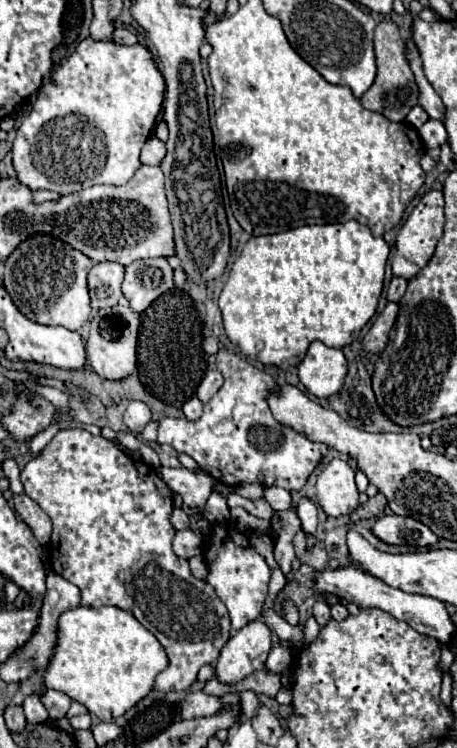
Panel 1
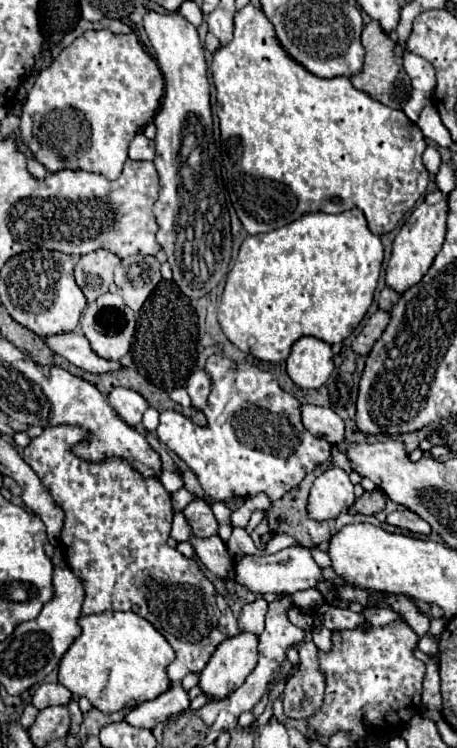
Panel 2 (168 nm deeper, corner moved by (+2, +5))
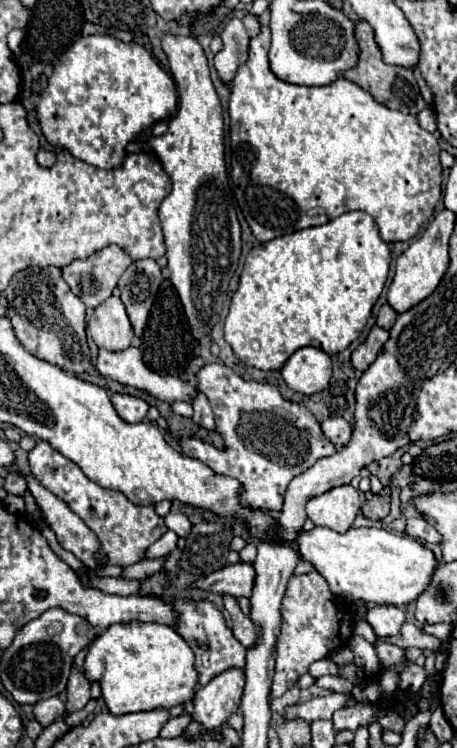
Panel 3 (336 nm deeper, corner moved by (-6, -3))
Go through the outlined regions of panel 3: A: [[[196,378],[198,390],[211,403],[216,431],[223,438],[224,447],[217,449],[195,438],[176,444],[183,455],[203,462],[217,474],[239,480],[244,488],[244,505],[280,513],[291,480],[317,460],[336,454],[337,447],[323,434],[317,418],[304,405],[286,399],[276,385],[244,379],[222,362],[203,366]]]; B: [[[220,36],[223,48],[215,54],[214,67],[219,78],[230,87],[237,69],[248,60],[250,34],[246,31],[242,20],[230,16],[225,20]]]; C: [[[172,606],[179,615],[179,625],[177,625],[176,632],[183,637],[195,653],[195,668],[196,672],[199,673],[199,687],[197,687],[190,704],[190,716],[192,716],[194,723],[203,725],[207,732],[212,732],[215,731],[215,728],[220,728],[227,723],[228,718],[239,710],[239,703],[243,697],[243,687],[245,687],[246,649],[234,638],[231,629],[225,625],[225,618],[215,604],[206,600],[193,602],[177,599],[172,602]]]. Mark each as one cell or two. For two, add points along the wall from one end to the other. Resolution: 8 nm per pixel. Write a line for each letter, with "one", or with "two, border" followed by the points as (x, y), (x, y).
A: one
B: one
C: two, border (243, 669), (235, 667), (225, 669), (208, 683), (199, 686)

